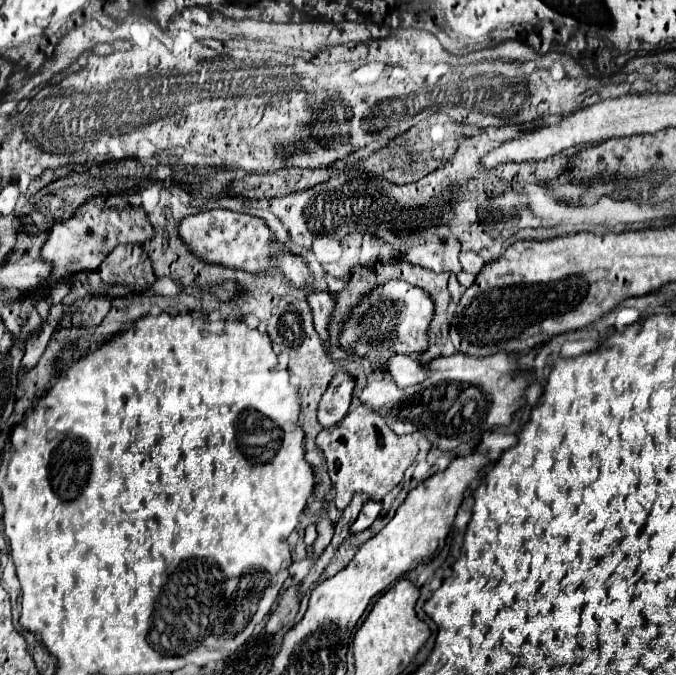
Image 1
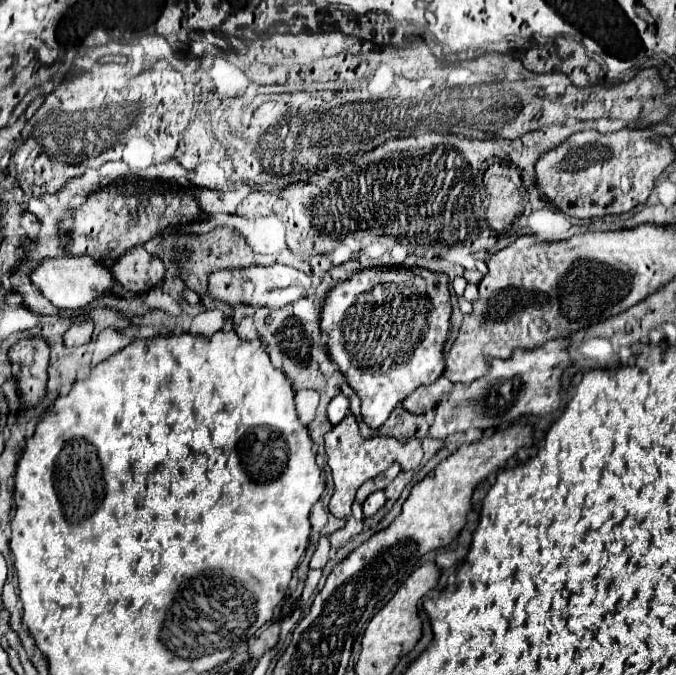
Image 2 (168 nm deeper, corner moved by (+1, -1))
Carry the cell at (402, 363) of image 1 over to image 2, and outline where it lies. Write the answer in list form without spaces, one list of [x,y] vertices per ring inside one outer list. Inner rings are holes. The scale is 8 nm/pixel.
[[[443,377],[443,379],[439,379],[439,381],[431,383],[431,385],[419,387],[411,397],[407,397],[407,399],[403,401],[403,407],[405,407],[409,413],[425,415],[425,413],[429,413],[429,411],[433,411],[433,409],[437,407],[439,399],[441,399],[447,391],[451,391],[451,387],[453,387],[453,383],[451,383],[447,377]]]

